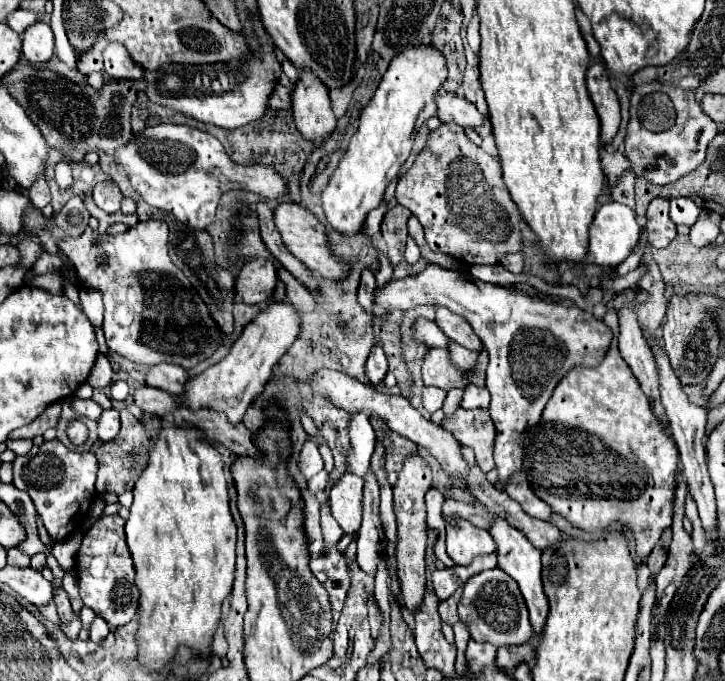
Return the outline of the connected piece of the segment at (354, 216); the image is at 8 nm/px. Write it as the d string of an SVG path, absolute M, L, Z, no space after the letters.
M427 45L407 49L391 61L371 103L361 113L357 133L351 137L343 159L321 193L327 221L339 235L349 239L355 237L363 229L369 211L383 203L387 185L397 177L401 165L411 153L413 133L423 121L435 115L433 95L445 79L447 67L443 55Z

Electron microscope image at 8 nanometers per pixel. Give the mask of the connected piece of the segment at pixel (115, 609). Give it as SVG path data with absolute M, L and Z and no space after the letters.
M117 513L95 523L83 537L75 565L83 605L91 607L113 627L129 623L139 613L139 589L135 585L135 567L125 543L123 525L125 521Z

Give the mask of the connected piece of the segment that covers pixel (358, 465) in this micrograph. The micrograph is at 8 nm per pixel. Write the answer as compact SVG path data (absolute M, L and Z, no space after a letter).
M363 413L351 417L349 439L351 439L351 449L347 453L349 471L363 477L363 473L367 473L369 469L369 459L375 449L375 433L373 427L369 425L369 417L365 417Z

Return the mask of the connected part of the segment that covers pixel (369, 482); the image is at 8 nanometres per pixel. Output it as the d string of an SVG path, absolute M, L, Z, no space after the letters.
M369 471L365 477L363 495L363 523L357 531L357 563L363 573L377 573L377 547L379 547L381 519L379 519L379 485L375 475Z

